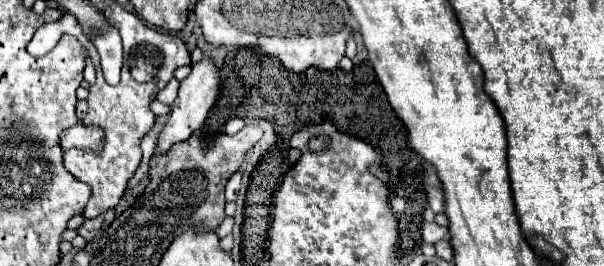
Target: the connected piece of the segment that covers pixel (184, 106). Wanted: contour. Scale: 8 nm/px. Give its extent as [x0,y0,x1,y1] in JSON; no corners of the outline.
[156,57,220,153]

